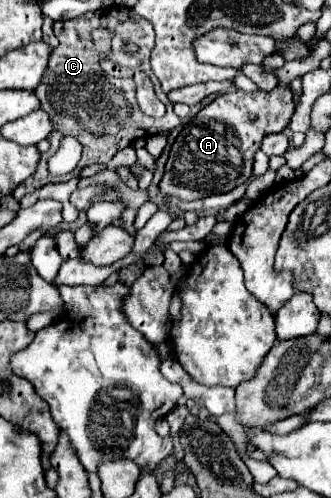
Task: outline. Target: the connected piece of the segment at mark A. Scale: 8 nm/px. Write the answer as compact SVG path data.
M278 84L270 92L226 92L202 108L176 136L166 162L160 190L180 200L200 200L212 194L226 194L244 184L252 174L254 154L266 134L282 132L294 114L292 92Z

